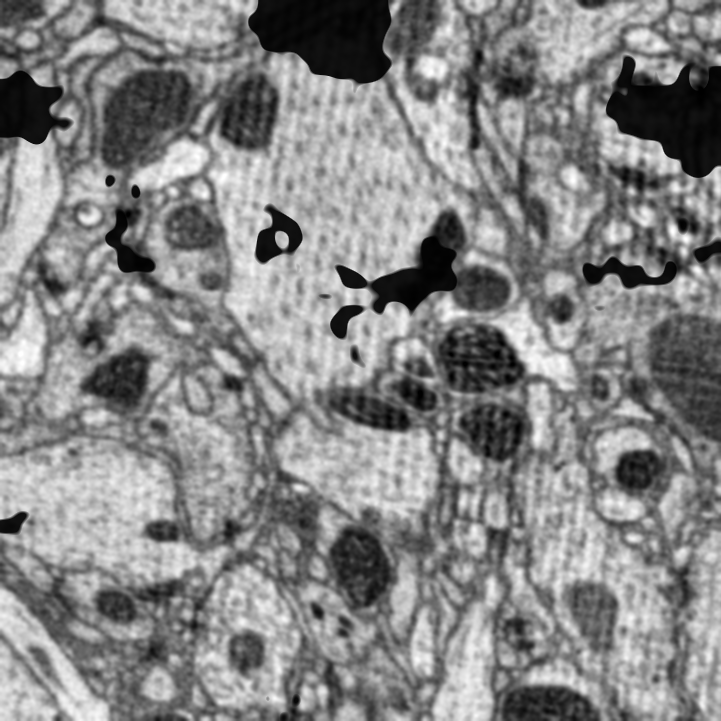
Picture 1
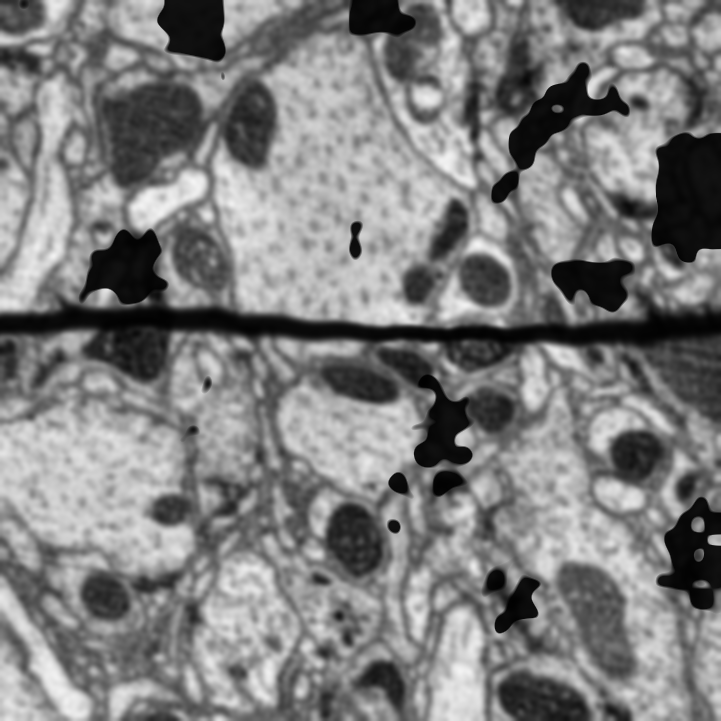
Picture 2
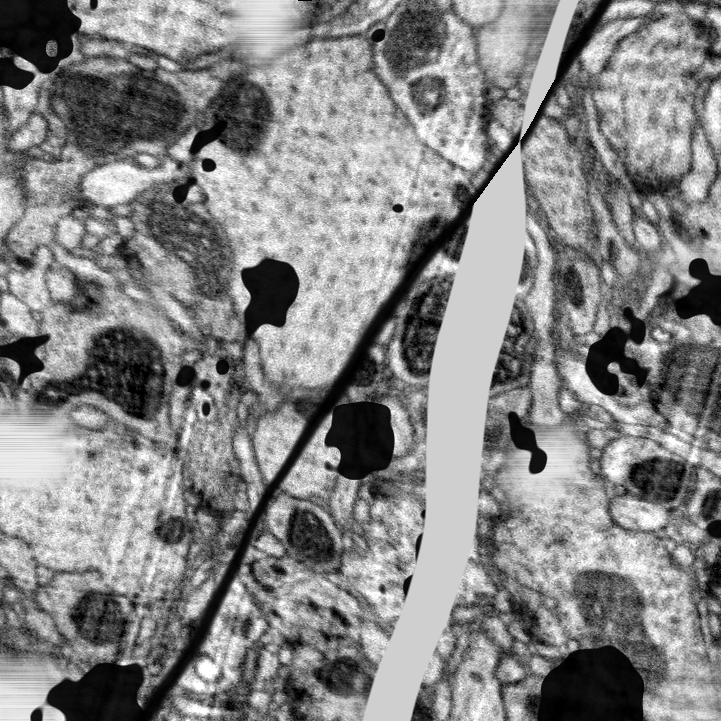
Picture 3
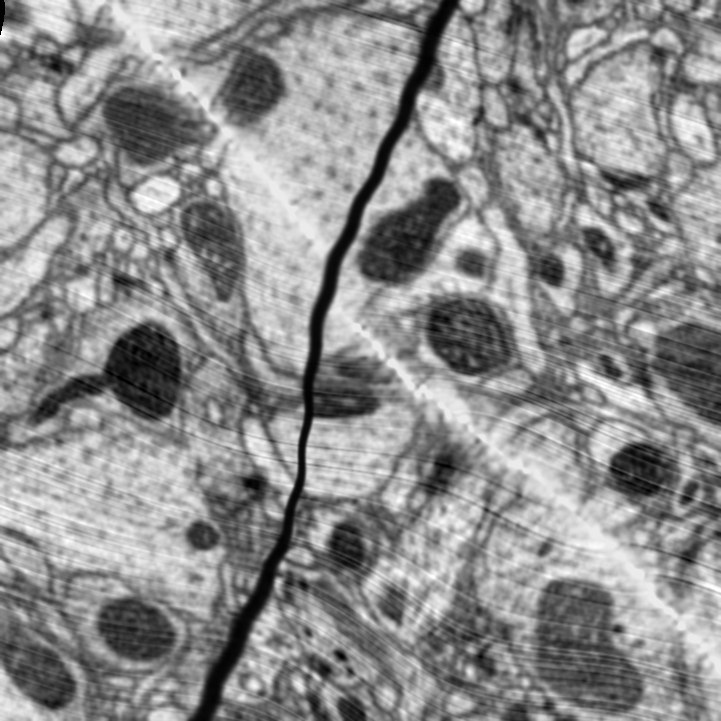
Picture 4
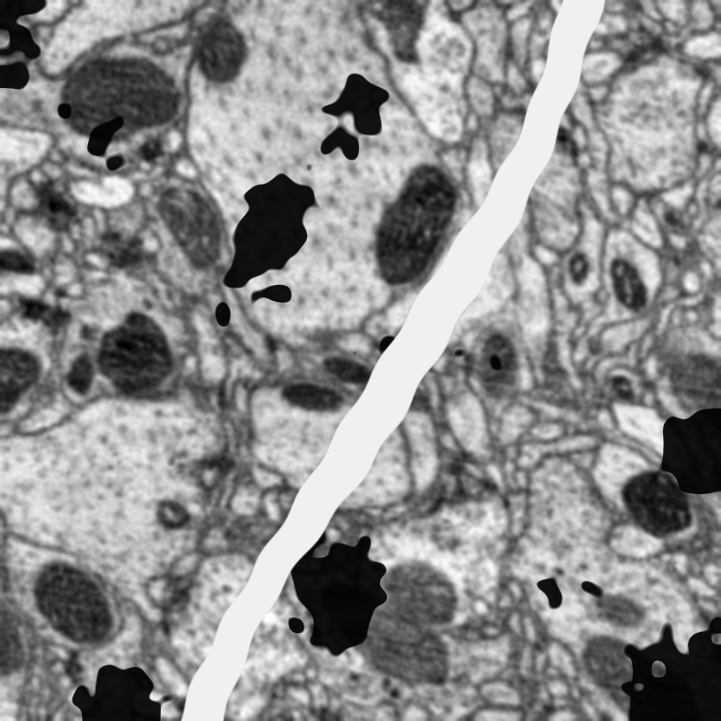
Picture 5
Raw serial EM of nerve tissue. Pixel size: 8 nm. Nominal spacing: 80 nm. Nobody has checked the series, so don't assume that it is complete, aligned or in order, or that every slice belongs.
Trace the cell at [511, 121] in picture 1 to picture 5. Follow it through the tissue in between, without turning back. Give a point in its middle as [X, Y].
[480, 94]

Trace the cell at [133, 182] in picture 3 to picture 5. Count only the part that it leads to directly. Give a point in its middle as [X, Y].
[113, 191]

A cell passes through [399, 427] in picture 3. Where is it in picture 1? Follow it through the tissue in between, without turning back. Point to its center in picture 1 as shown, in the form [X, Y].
[465, 466]

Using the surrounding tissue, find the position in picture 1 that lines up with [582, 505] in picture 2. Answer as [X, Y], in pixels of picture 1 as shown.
[583, 521]

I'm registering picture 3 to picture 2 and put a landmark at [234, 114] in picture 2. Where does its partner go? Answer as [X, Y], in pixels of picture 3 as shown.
[225, 115]

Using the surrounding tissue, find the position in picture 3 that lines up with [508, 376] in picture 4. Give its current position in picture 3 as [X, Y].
[510, 397]

